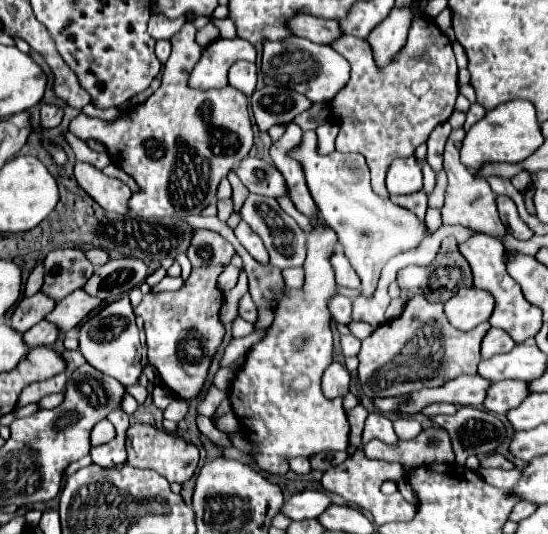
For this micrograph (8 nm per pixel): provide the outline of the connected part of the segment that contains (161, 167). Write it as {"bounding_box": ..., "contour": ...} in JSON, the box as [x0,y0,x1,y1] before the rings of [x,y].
{"bounding_box":[70,23,254,217],"contour":[[[186,23],[182,31],[172,39],[172,55],[164,65],[162,85],[152,93],[144,103],[136,105],[132,111],[120,113],[114,121],[92,119],[84,113],[76,115],[70,121],[70,133],[80,139],[96,139],[104,143],[110,159],[126,171],[140,187],[138,193],[132,193],[128,199],[128,209],[138,217],[188,217],[198,215],[206,205],[216,201],[216,189],[222,177],[226,177],[250,151],[254,143],[254,133],[248,111],[248,97],[236,87],[228,85],[224,89],[196,91],[188,87],[188,75],[200,59],[202,47],[194,39],[196,27]]]}

